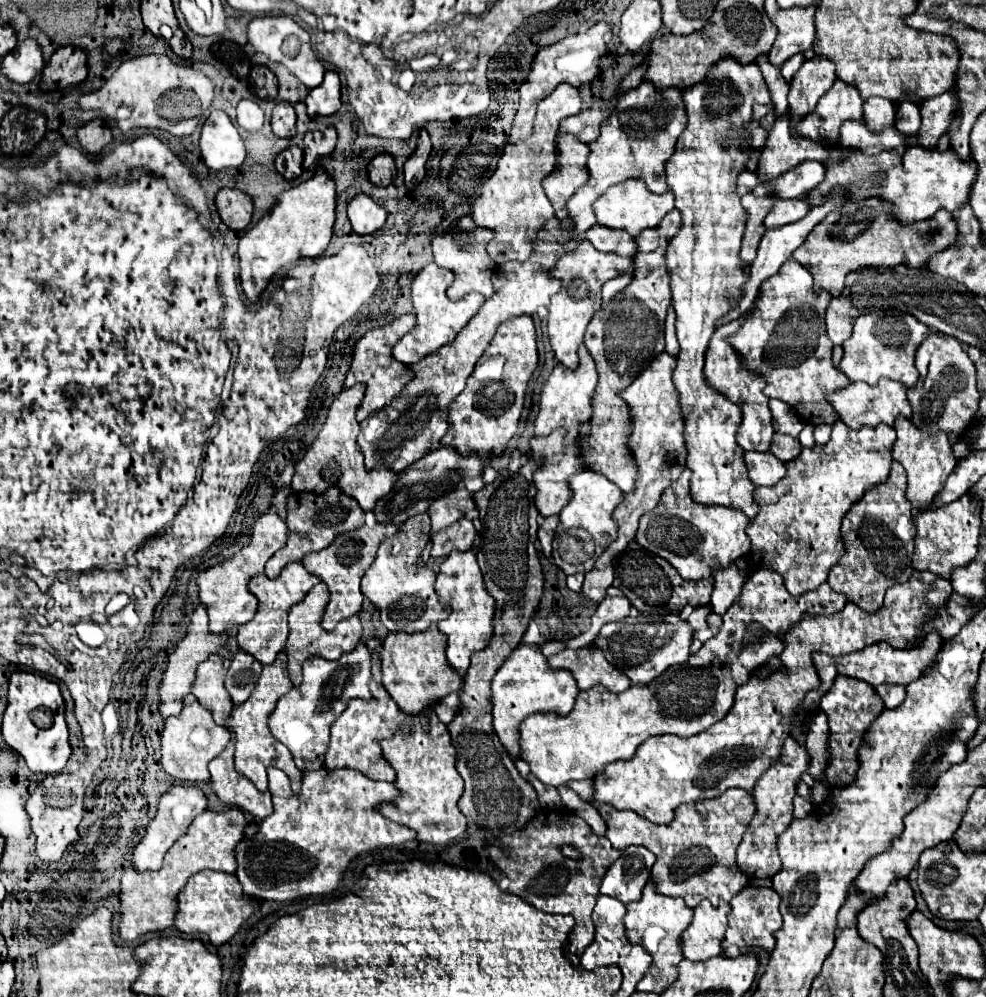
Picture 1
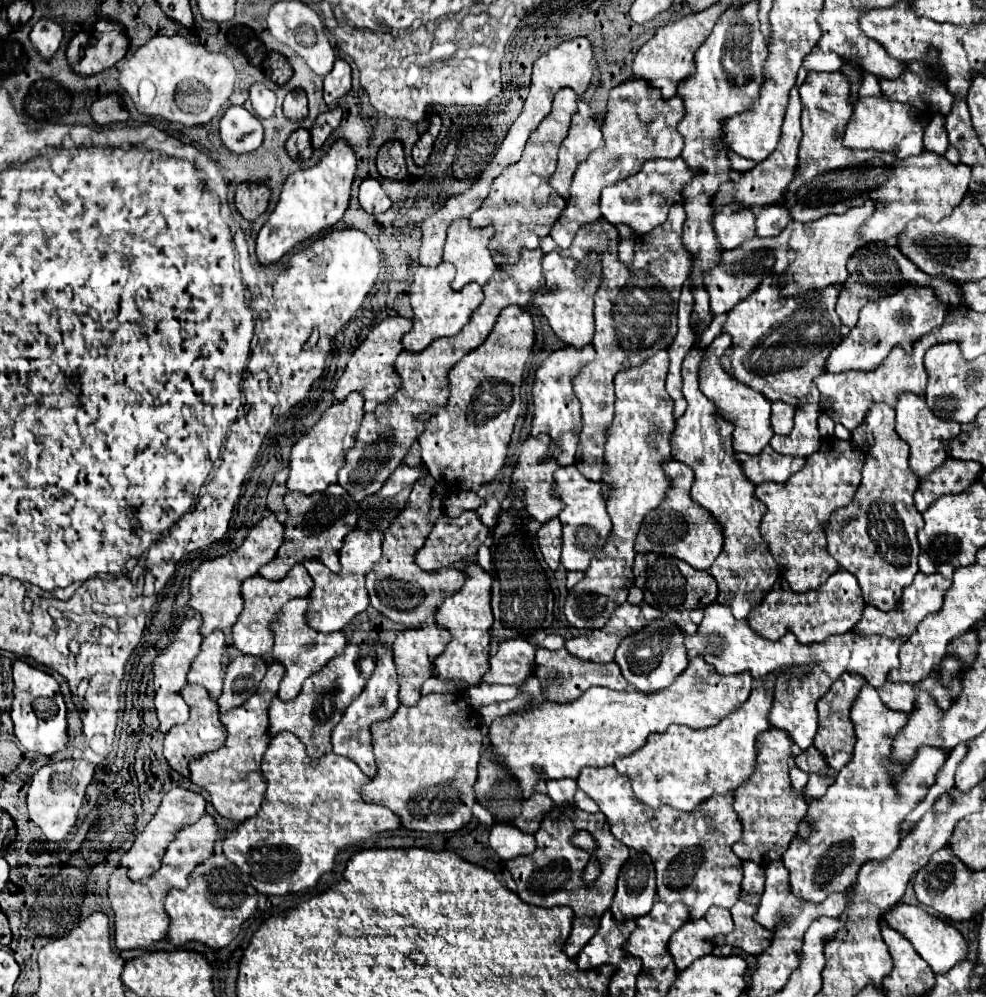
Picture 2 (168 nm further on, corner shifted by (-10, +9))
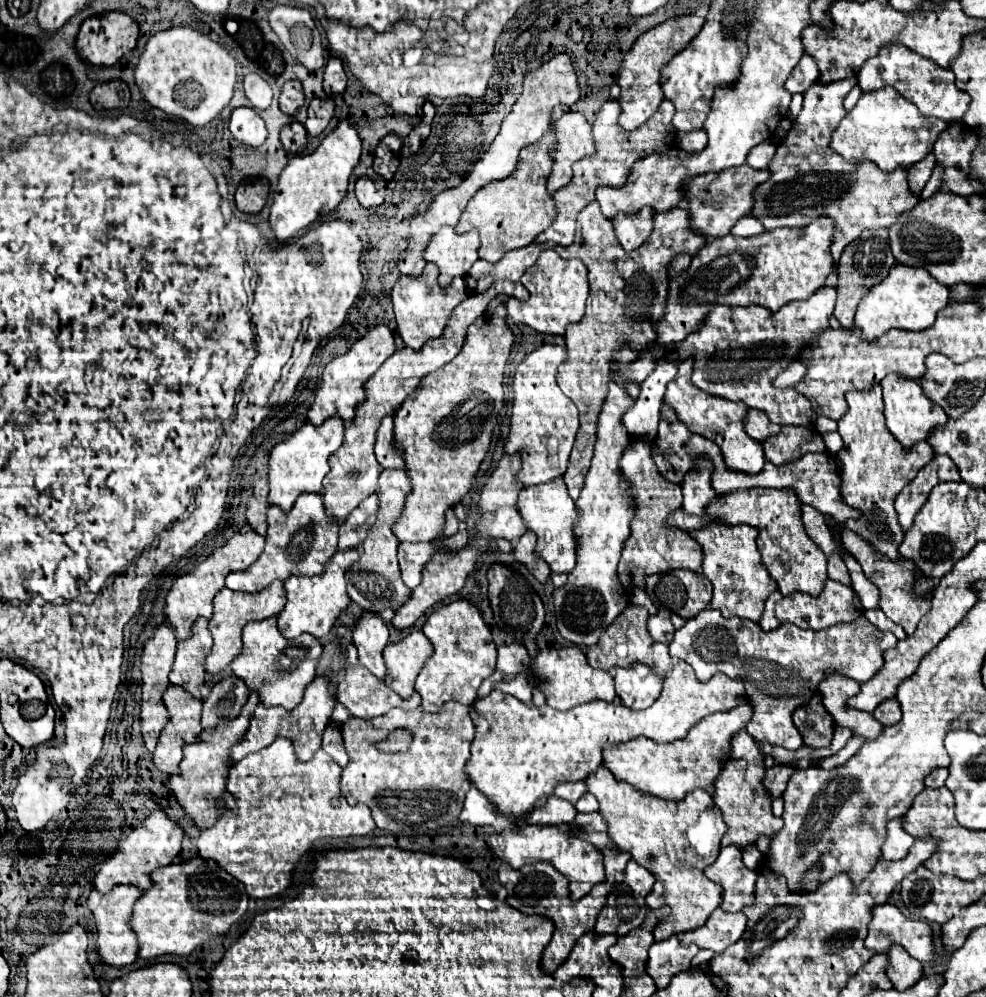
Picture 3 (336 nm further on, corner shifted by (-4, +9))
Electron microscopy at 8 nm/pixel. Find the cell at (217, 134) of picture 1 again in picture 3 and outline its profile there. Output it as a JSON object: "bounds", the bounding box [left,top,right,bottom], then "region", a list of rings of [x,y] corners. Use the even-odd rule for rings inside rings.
{"bounds":[230,108,268,146],"region":[[[236,108],[230,118],[230,132],[248,146],[260,146],[268,136],[266,124],[254,108]]]}

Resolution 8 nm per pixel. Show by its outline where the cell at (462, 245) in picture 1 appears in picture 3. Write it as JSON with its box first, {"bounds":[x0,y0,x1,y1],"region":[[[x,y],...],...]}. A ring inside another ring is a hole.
{"bounds":[424,226,480,286],"region":[[[444,226],[426,246],[424,260],[438,266],[438,284],[448,286],[452,278],[464,276],[464,270],[468,270],[468,266],[476,262],[478,246],[480,240],[476,232],[456,234],[454,228]]]}

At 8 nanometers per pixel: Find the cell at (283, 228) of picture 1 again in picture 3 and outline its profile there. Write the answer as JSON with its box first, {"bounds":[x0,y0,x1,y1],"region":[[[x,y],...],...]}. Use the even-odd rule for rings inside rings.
{"bounds":[270,120,362,242],"region":[[[342,120],[310,156],[294,156],[282,170],[278,188],[274,192],[274,204],[270,210],[270,226],[280,242],[290,236],[300,236],[320,212],[332,212],[348,192],[348,180],[358,166],[362,142],[354,126]]]}

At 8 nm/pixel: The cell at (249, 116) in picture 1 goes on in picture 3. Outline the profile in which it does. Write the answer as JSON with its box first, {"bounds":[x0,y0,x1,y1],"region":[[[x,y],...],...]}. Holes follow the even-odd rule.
{"bounds":[244,72,272,110],"region":[[[254,72],[246,74],[244,76],[244,92],[256,110],[266,110],[270,106],[272,88],[268,86],[268,82],[262,76],[258,76]]]}

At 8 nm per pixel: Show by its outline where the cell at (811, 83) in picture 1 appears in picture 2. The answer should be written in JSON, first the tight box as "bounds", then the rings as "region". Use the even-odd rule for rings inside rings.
{"bounds":[786,72,970,242],"region":[[[808,72],[804,84],[800,86],[802,98],[802,142],[800,142],[800,166],[798,178],[790,182],[790,190],[786,192],[786,206],[792,212],[792,220],[796,222],[814,222],[826,214],[842,214],[850,206],[860,206],[862,196],[876,200],[876,210],[870,218],[870,228],[864,230],[864,240],[868,242],[890,242],[894,240],[908,222],[922,216],[930,222],[940,222],[950,214],[950,210],[964,198],[970,184],[970,166],[966,164],[952,164],[944,156],[924,150],[922,154],[902,160],[896,154],[880,152],[880,150],[850,150],[842,144],[842,132],[846,122],[850,120],[852,106],[846,102],[846,94],[850,94],[850,86],[846,86],[846,78],[842,72]]]}

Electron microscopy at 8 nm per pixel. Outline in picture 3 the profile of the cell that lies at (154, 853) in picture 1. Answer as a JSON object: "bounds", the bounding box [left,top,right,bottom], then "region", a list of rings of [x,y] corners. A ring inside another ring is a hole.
{"bounds":[92,810,182,894],"region":[[[156,810],[142,822],[142,826],[136,826],[128,834],[128,838],[120,842],[118,850],[100,866],[92,884],[102,894],[110,892],[118,884],[128,884],[128,886],[132,884],[138,886],[140,890],[148,890],[148,886],[152,886],[150,874],[158,868],[170,866],[180,852],[180,844],[182,844],[182,830],[172,820],[168,820],[164,810]]]}

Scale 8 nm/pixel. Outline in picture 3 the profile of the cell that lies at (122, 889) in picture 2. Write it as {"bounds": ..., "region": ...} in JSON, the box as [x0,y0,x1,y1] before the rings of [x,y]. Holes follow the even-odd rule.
{"bounds":[86,886,140,966],"region":[[[116,886],[116,890],[110,890],[108,894],[100,894],[98,890],[92,890],[86,906],[94,916],[96,922],[96,930],[98,930],[98,954],[100,954],[100,962],[108,964],[108,966],[130,966],[136,960],[136,936],[132,934],[132,930],[128,930],[128,918],[132,912],[132,906],[136,902],[136,898],[140,898],[140,890],[130,890],[128,886]]]}

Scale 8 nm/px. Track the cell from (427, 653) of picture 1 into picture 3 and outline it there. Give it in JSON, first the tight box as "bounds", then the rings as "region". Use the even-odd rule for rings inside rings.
{"bounds":[384,630,432,698],"region":[[[414,630],[410,636],[396,644],[388,644],[384,648],[386,676],[384,682],[402,698],[410,698],[414,694],[414,680],[418,670],[432,654],[432,644],[420,630]]]}

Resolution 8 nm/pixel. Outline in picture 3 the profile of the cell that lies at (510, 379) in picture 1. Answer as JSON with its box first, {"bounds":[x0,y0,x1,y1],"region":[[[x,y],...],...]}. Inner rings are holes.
{"bounds":[392,316,514,542],"region":[[[480,316],[468,328],[460,354],[448,366],[424,376],[414,394],[400,406],[402,410],[396,412],[394,442],[404,456],[404,470],[412,480],[404,514],[392,524],[392,532],[400,542],[430,542],[440,536],[444,512],[470,492],[504,406],[502,374],[512,342],[514,334],[508,330],[506,320]]]}

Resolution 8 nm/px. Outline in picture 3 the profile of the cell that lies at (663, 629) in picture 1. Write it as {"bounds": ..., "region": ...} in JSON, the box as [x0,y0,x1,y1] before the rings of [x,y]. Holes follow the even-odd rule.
{"bounds":[614,666,664,710],"region":[[[632,666],[632,670],[614,670],[616,696],[630,710],[644,710],[660,696],[664,678],[652,678],[648,666]]]}

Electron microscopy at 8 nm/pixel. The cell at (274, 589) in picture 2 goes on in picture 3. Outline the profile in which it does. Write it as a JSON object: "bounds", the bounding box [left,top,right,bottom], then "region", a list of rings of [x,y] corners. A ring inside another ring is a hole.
{"bounds":[206,580,284,676],"region":[[[276,580],[270,586],[266,586],[264,590],[256,592],[256,594],[244,594],[244,592],[232,592],[228,588],[220,590],[214,598],[214,614],[210,618],[210,632],[214,638],[212,650],[206,656],[206,672],[216,676],[218,672],[222,672],[232,658],[236,658],[236,654],[240,654],[240,634],[242,628],[250,622],[250,620],[264,620],[270,616],[276,616],[280,610],[284,608],[284,590],[282,590],[282,582]]]}

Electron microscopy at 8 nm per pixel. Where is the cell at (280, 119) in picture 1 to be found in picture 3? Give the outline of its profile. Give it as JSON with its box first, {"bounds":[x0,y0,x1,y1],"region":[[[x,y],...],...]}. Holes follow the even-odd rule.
{"bounds":[280,82,304,114],"region":[[[286,82],[282,86],[282,94],[280,94],[280,110],[284,114],[296,114],[298,108],[304,104],[304,92],[302,92],[302,84],[300,82]]]}

